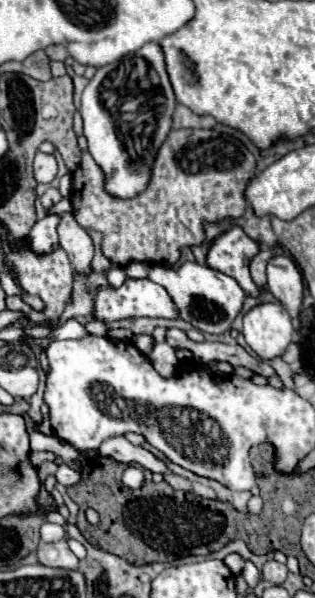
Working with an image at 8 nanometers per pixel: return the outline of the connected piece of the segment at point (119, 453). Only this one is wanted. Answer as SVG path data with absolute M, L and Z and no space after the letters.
M112 437L112 439L106 439L102 445L100 445L100 453L104 457L112 457L120 463L138 463L142 465L144 469L152 471L152 473L162 473L166 475L168 473L168 467L164 461L160 461L156 455L152 455L150 451L146 451L144 447L136 447L132 445L130 441L126 441L124 437Z

